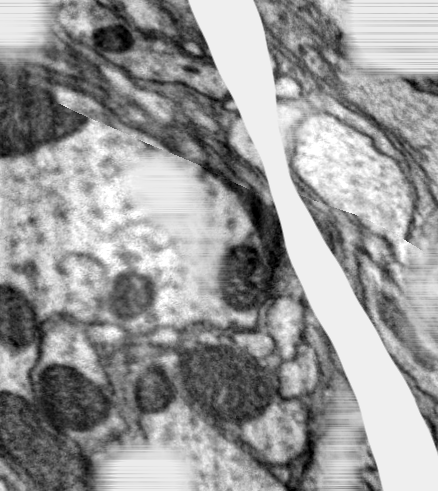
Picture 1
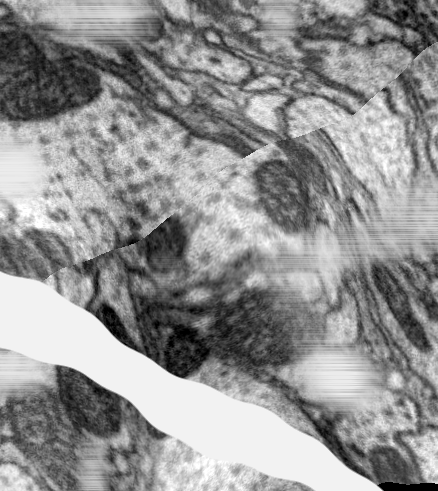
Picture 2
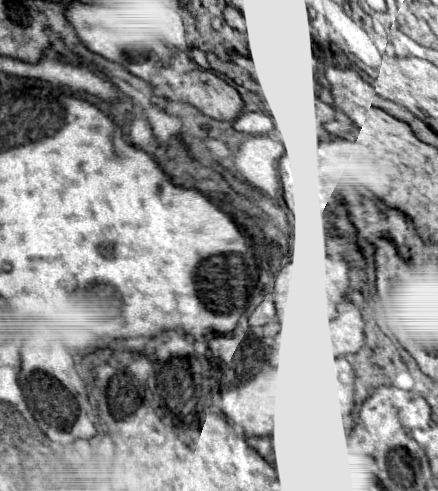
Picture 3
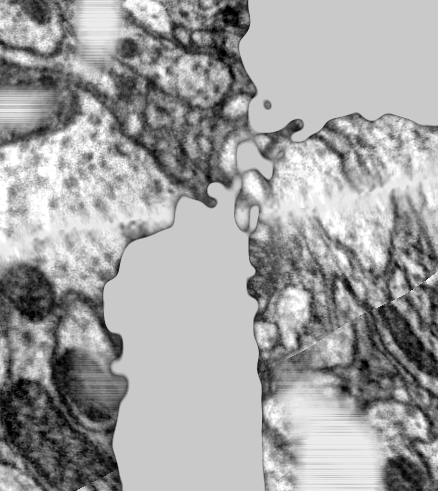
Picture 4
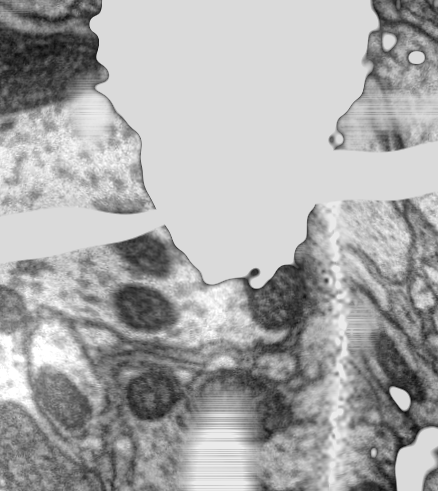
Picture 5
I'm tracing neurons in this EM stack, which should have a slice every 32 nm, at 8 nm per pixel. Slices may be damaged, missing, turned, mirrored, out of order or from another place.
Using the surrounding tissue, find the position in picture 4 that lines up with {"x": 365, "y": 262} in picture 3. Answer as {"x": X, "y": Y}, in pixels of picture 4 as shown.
{"x": 322, "y": 295}

